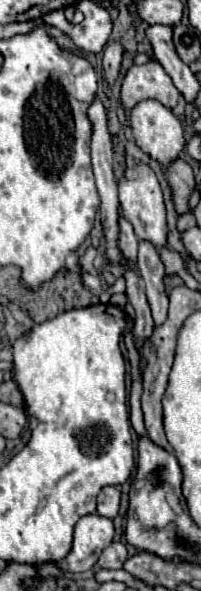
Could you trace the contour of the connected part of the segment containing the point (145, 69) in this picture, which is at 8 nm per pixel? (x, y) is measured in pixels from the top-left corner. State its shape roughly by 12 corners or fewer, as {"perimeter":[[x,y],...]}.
{"perimeter":[[154,59],[132,65],[120,89],[126,115],[156,99],[174,109],[180,93]]}

